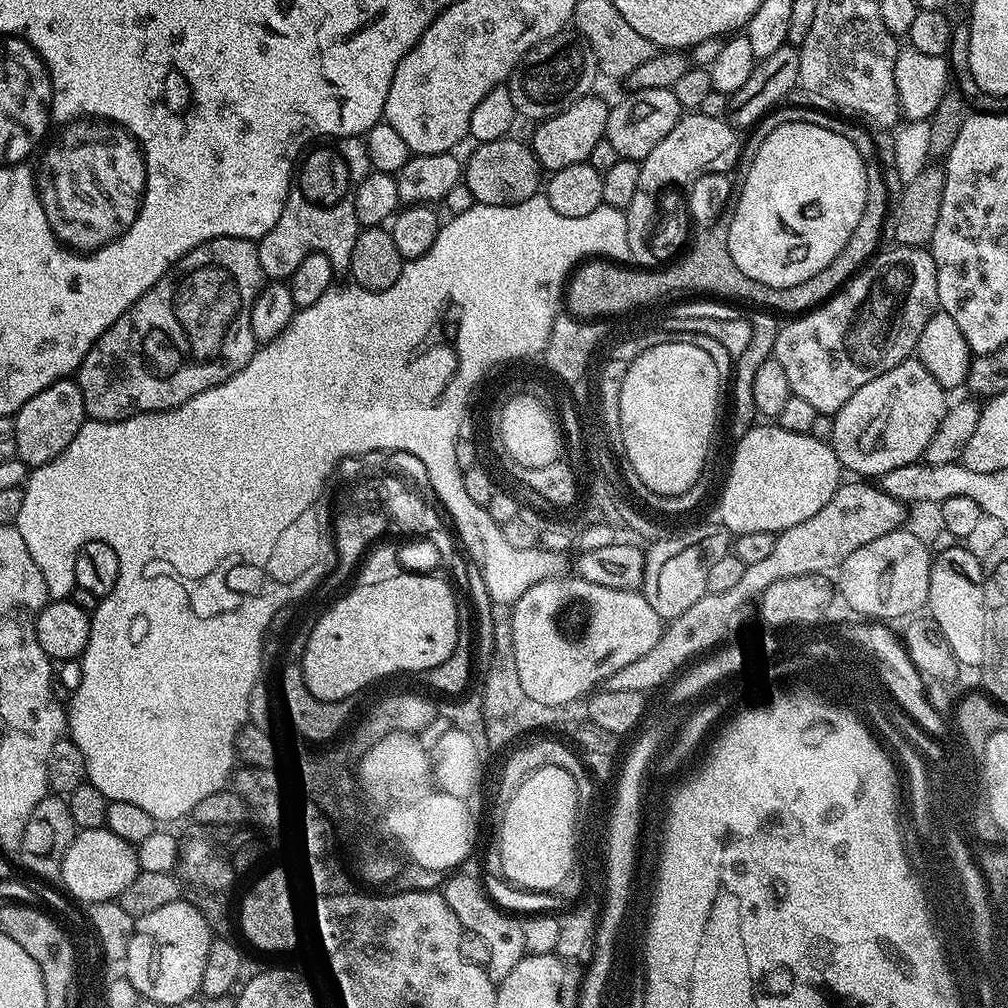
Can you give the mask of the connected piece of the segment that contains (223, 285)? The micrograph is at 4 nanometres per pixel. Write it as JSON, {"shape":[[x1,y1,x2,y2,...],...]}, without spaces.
{"shape":[[223,236,190,250,100,335,80,363,74,379,82,390,85,417,114,422,143,412,165,412,238,374,256,354,258,341,250,326,250,310,265,283,253,241]]}

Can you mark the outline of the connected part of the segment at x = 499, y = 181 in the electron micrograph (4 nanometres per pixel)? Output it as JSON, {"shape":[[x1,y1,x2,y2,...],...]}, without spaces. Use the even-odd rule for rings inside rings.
{"shape":[[505,138,476,144,462,168,462,182,470,190,473,201,490,206,514,206,537,195,542,188,542,169,531,147,520,140]]}

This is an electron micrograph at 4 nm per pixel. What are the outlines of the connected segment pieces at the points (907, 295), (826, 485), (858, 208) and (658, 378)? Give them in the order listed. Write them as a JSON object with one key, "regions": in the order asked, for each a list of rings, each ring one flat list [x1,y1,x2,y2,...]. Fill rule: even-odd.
{"regions":[[[893,247,889,252,881,251,873,256,867,267,857,272,832,299,827,300,818,308,813,308,811,312,805,312,789,319,792,321,789,324,785,323,780,329,776,339,774,359,782,362,782,367,786,370,786,378,790,378,792,395,806,398,806,402,810,402,810,406,814,406,817,414,824,414,824,412,835,414,842,406,846,406,846,402,850,402,850,398,854,398,854,394,858,394,858,390,862,390,862,386,866,386,866,382,874,382,874,378,878,378,878,374,886,374,886,370,894,370,894,366,909,359,915,353,916,343,926,322,930,322,930,318,938,311,938,278,936,277,936,263,931,251,927,247]],[[772,422,762,424,753,426,734,444,737,457,735,471,724,497,724,518,728,522,727,531,732,534,754,534,754,530,779,534,790,526,798,526,798,522,806,522,806,518,818,514,818,510,822,510,822,506,830,502,834,490,842,483,840,460,831,443,824,441,823,444,816,434,791,432]],[[786,122,785,125,778,126,776,130,770,131,770,134,767,134,765,140,758,146,753,165,750,166,750,174,746,175,746,184,742,189,741,197,738,198,737,209,732,213,732,221,728,227,728,245,730,246,730,258,734,258,734,266,738,266,738,270,742,270,746,278,779,289,798,286,798,282,806,282,806,278,818,274,818,270,826,270,826,266,830,266,830,262,838,258,838,250,846,246,846,241,850,239,850,234,854,234,862,218,862,210,866,210,867,185,866,166,862,155,858,154,854,144,842,134,826,130,825,127,811,125,810,122]],[[670,342,648,348,626,370,621,392,621,436,625,454,635,473,650,491,680,492,692,484,700,460,704,460,704,444,708,444,708,428,718,428,716,407,720,404,722,381,714,361,697,346]]]}

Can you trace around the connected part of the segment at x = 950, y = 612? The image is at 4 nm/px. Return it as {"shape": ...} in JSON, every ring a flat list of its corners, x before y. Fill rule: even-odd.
{"shape":[[959,546,935,553,930,570,930,590,927,611,942,630,950,650,954,650,957,665,979,669,982,662,983,641,986,635,984,615,984,565,970,549]]}

